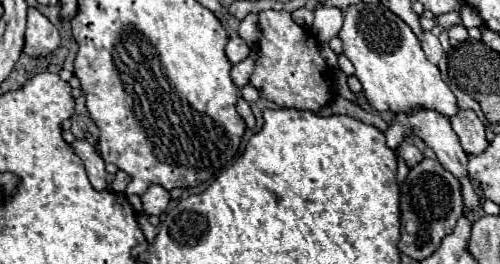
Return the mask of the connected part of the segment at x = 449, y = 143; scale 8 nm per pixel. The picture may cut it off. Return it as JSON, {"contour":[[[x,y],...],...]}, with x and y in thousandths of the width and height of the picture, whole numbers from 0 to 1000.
{"contour":[[[828,409],[820,432],[808,432],[808,424],[796,424],[784,439],[784,462],[776,470],[776,492],[768,500],[772,508],[772,545],[784,561],[784,568],[796,568],[796,553],[812,530],[812,515],[828,515],[828,523],[840,523],[856,561],[868,568],[868,583],[876,591],[876,614],[896,644],[904,652],[908,667],[920,674],[924,689],[924,750],[928,750],[928,780],[936,795],[948,795],[956,780],[956,742],[936,682],[936,652],[932,652],[932,621],[936,621],[936,591],[932,576],[924,568],[920,553],[920,530],[916,530],[916,508],[904,492],[904,470],[900,455],[872,424],[872,417],[856,417],[856,409]]]}

